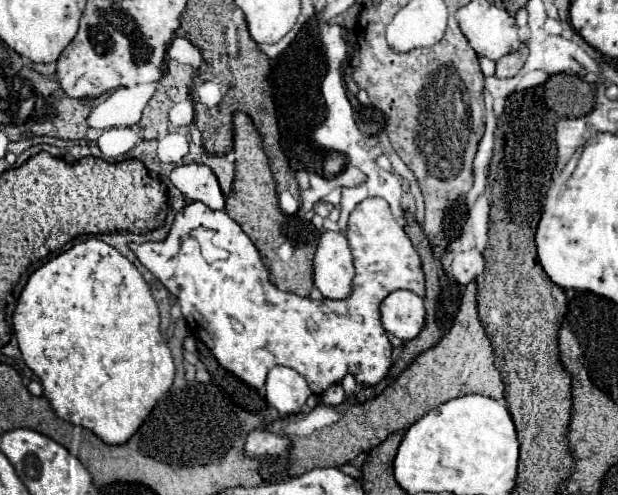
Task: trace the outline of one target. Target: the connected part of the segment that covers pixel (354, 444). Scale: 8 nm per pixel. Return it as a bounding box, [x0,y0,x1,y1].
[288,283,504,475]

